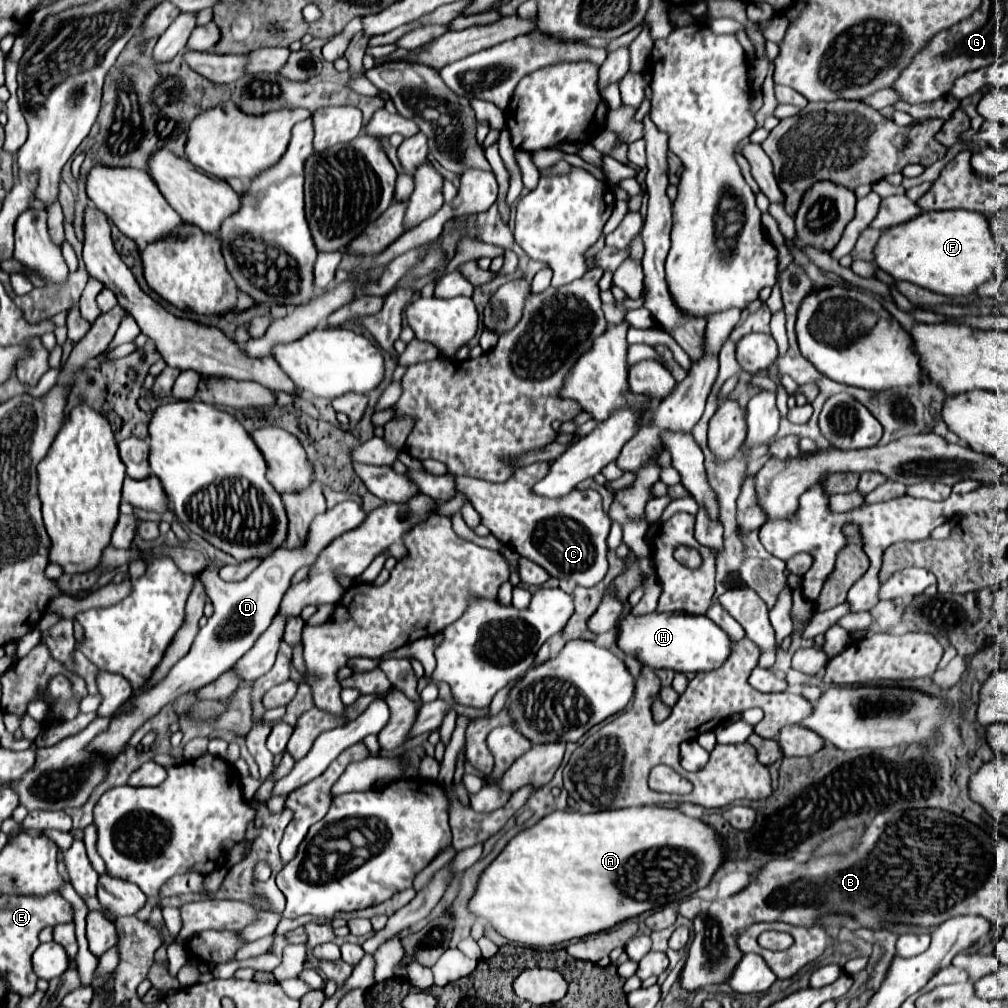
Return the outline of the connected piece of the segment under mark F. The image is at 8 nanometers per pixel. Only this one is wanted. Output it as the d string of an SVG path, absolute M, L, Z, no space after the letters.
M921 211L915 219L909 219L907 223L899 223L897 227L885 229L873 249L875 255L875 265L889 273L895 281L907 281L917 287L929 289L933 293L941 295L953 295L953 297L963 297L975 291L977 285L995 279L997 283L1007 279L1005 271L1005 259L1007 255L995 245L995 239L991 235L987 217L975 211Z

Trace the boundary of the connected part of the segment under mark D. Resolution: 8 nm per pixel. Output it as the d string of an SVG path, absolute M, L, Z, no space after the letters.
M343 501L339 505L335 505L333 509L327 509L323 515L317 515L309 527L307 533L307 543L303 543L303 547L295 547L295 549L287 549L281 547L279 551L275 551L271 557L263 559L263 563L243 581L237 583L227 583L219 577L219 573L215 571L215 567L207 567L201 573L201 581L207 589L207 595L213 603L213 615L209 617L207 625L199 629L191 651L179 659L179 663L175 663L175 667L171 667L171 671L159 681L155 683L155 687L151 691L147 691L147 695L143 695L143 699L139 699L139 703L135 703L135 711L131 711L131 715L127 715L123 711L123 717L119 715L119 719L115 719L115 723L111 723L111 727L107 727L107 731L103 731L103 735L95 737L95 743L91 743L91 747L95 747L95 751L107 751L107 755L121 755L129 743L129 739L133 737L133 733L145 723L149 721L153 715L157 715L167 703L173 703L179 695L205 687L209 683L213 683L221 673L225 673L239 657L243 657L253 643L257 641L257 637L269 627L269 623L273 621L275 613L279 611L279 603L281 597L285 593L285 589L289 589L293 575L301 569L301 567L309 567L311 563L315 563L315 555L319 555L319 551L323 551L323 547L327 547L327 543L331 543L333 539L337 539L339 535L359 527L365 519L365 511L361 509L361 505L353 503L353 501Z

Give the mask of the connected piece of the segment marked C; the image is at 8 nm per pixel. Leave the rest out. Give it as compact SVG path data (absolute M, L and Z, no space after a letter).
M549 463L521 467L503 483L487 483L471 477L455 477L455 491L465 495L490 531L501 531L519 555L541 565L555 579L573 579L581 587L597 585L607 573L607 535L611 519L601 507L601 495L595 489L571 491L559 499L543 499L531 487L547 475Z

